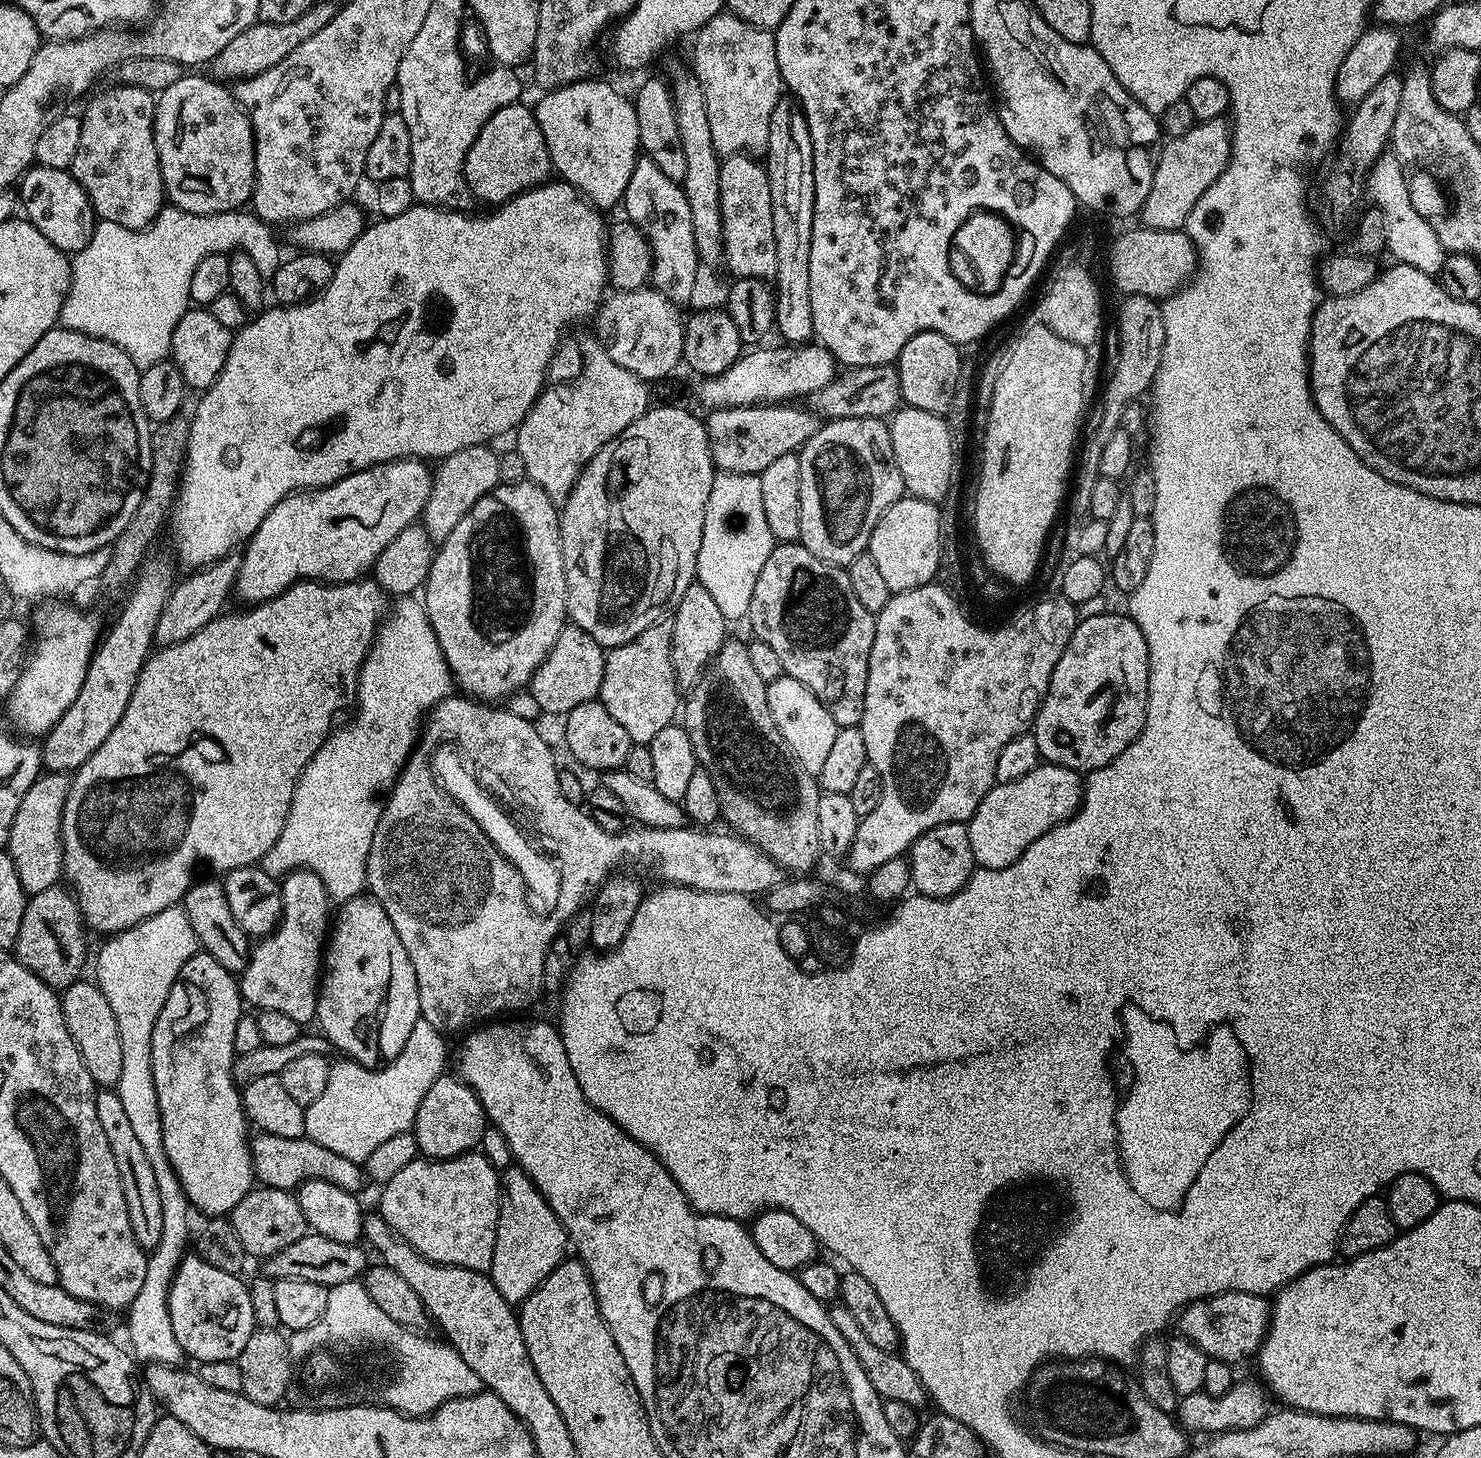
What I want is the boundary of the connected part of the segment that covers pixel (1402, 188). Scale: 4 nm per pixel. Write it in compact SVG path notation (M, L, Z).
M1385 154L1376 159L1376 164L1368 171L1366 189L1372 196L1376 196L1374 207L1384 212L1384 219L1388 221L1388 238L1393 245L1400 244L1399 263L1409 264L1426 274L1436 276L1442 270L1442 262L1446 250L1434 234L1430 222L1414 210L1414 202L1410 202L1410 190L1405 165L1401 164L1395 154Z

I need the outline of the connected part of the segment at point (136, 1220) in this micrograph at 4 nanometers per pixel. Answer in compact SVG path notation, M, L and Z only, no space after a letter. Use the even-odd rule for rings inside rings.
M100 1088L96 1094L98 1123L106 1133L106 1142L110 1142L110 1154L114 1154L114 1166L118 1166L118 1178L122 1178L122 1194L126 1197L126 1210L130 1210L130 1226L138 1246L151 1250L158 1246L162 1238L162 1198L158 1198L158 1181L154 1178L154 1166L146 1158L138 1137L122 1107L122 1098L111 1088Z

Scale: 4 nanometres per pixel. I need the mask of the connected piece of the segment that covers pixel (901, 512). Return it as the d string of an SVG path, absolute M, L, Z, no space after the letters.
M903 495L882 518L870 534L866 551L883 574L886 586L895 594L914 590L936 580L940 565L940 526L942 512L931 500L920 500L917 496Z

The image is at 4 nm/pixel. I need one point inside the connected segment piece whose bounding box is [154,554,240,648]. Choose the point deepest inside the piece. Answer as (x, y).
(194, 602)

